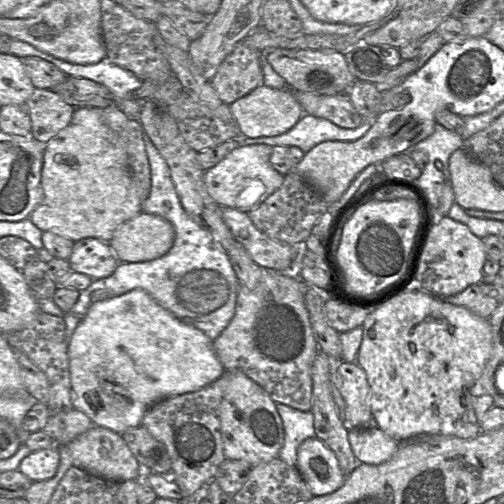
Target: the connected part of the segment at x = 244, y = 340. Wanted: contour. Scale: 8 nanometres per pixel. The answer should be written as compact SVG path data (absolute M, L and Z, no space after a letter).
M261 267L261 278L254 289L240 285L235 313L226 328L213 341L214 351L226 371L240 371L265 390L275 403L300 411L311 411L313 361L319 352L309 312L305 305L305 283L274 269Z

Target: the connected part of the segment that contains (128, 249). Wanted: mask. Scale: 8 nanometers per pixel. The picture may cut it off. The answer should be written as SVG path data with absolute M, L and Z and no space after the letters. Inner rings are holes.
M141 211L123 223L109 245L119 262L144 262L160 258L173 246L175 231L165 218Z

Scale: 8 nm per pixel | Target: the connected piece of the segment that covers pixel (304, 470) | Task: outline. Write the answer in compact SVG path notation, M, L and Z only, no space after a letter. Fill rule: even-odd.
M316 437L307 438L298 446L296 468L313 496L336 491L346 477L334 452Z

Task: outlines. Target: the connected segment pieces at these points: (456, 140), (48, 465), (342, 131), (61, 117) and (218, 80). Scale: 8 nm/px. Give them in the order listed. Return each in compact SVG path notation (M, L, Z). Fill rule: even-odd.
M436 123L434 132L429 137L413 145L405 153L409 154L413 150L422 151L428 155L429 162L440 161L444 178L452 189L449 158L455 150L462 149L463 141L460 135Z
M56 446L31 452L20 462L18 470L32 482L48 480L57 472L60 454Z
M304 114L296 125L286 133L271 137L241 138L240 145L297 146L306 154L324 141L356 141L362 138L370 127L371 121L365 121L358 128L347 129L327 119Z
M35 88L26 104L30 112L32 135L44 144L70 124L76 110L50 89Z
M238 43L219 66L211 84L217 96L227 105L264 85L260 53Z

